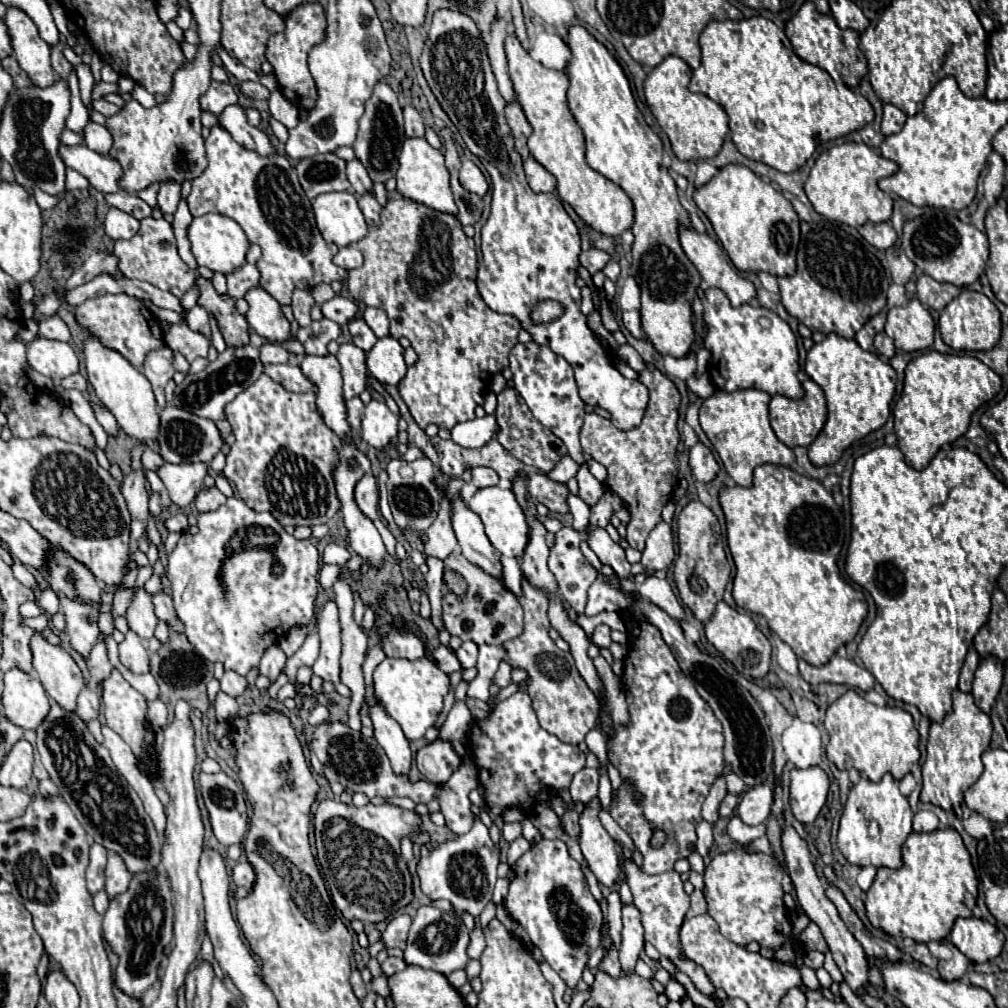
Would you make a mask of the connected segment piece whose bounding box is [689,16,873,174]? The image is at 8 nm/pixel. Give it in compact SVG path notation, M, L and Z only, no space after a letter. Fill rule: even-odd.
M763 16L709 22L701 32L701 70L693 72L689 90L705 94L723 106L729 116L731 138L743 156L785 174L799 170L819 144L861 130L873 122L873 108L861 94L845 84L835 84L823 68L803 62L793 52L783 28Z

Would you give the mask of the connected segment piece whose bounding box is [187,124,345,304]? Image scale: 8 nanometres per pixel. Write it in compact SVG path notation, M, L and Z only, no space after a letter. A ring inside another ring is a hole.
M219 124L211 128L209 138L205 140L205 150L207 150L209 166L205 168L205 172L201 176L193 178L191 194L187 198L189 212L195 218L205 216L209 212L233 218L243 228L249 242L261 246L263 254L257 260L257 268L261 272L261 288L265 292L269 292L279 304L289 304L291 302L291 292L295 288L311 290L313 286L317 286L321 282L329 284L333 280L343 280L345 270L333 264L335 246L327 244L323 240L321 232L317 230L313 210L311 210L311 200L305 196L305 192L303 192L303 188L297 180L295 168L291 166L291 162L285 156L273 154L273 156L261 158L255 152L239 146L229 136L229 132L225 132L225 128L221 128Z

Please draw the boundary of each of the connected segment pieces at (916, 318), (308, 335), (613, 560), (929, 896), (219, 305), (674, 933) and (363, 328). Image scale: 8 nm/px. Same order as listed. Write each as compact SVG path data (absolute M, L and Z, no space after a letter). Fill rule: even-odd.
M913 298L907 308L889 308L885 334L895 340L895 348L903 352L915 352L931 348L935 324L929 310Z
M323 318L323 320L311 322L311 324L305 326L305 328L299 328L299 330L297 330L297 338L299 338L301 344L305 346L305 352L307 352L307 354L323 356L323 354L327 354L327 344L329 344L331 340L337 340L339 332L341 332L339 324Z
M589 524L587 532L589 532L589 542L587 544L599 556L599 560L603 564L609 564L619 578L627 578L627 580L633 582L635 576L631 572L631 564L625 558L625 550L617 542L613 542L609 538L609 534L599 526L591 526Z
M953 828L933 830L927 834L911 832L903 844L903 866L897 870L879 868L873 886L867 890L867 918L893 938L913 938L915 942L945 940L957 918L969 918L975 906L977 878L963 846Z
M205 286L199 288L201 296L197 300L199 306L203 306L207 310L207 314L211 314L217 320L217 326L227 342L227 346L237 348L237 346L245 346L249 344L249 322L247 318L237 312L235 308L235 298L231 298L229 294L217 294L215 288L209 286L209 290Z
M621 848L623 854L625 854L625 872L627 872L627 882L629 882L629 888L633 892L633 904L639 908L641 912L641 922L643 922L643 928L645 928L645 940L651 942L659 952L661 956L669 958L671 962L675 962L675 966L685 972L693 984L697 986L697 990L705 996L711 996L713 994L713 986L709 984L709 978L705 976L703 968L693 964L691 960L681 960L679 958L679 928L683 924L683 918L689 910L689 896L685 894L683 890L683 882L679 878L679 874L675 870L669 870L665 874L645 874L643 870L639 870L633 862L631 862L631 852Z
M357 316L349 322L349 332L353 336L353 342L359 348L363 348L365 352L369 352L373 348L373 344L377 342L377 336L373 334L373 330L367 326L367 322L361 316Z

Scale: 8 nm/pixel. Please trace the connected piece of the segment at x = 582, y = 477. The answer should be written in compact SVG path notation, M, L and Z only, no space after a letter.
M587 462L581 464L581 468L579 468L575 478L579 482L579 498L585 500L585 504L593 506L601 498L601 494L603 494L603 484L589 472Z

